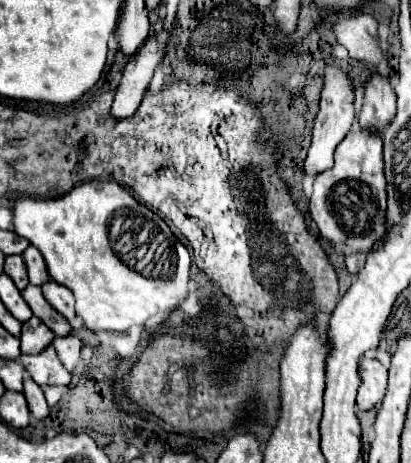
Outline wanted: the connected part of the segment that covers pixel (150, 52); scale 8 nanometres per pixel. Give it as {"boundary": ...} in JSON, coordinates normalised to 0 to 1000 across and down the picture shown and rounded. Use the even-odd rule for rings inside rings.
{"boundary":[[[387,65],[363,78],[363,86],[338,104],[338,112],[324,117],[304,138],[294,177],[280,194],[280,212],[270,225],[270,255],[314,255],[343,225],[348,203],[372,168],[372,156],[392,138],[401,117],[401,104],[382,108],[382,73]]]}

